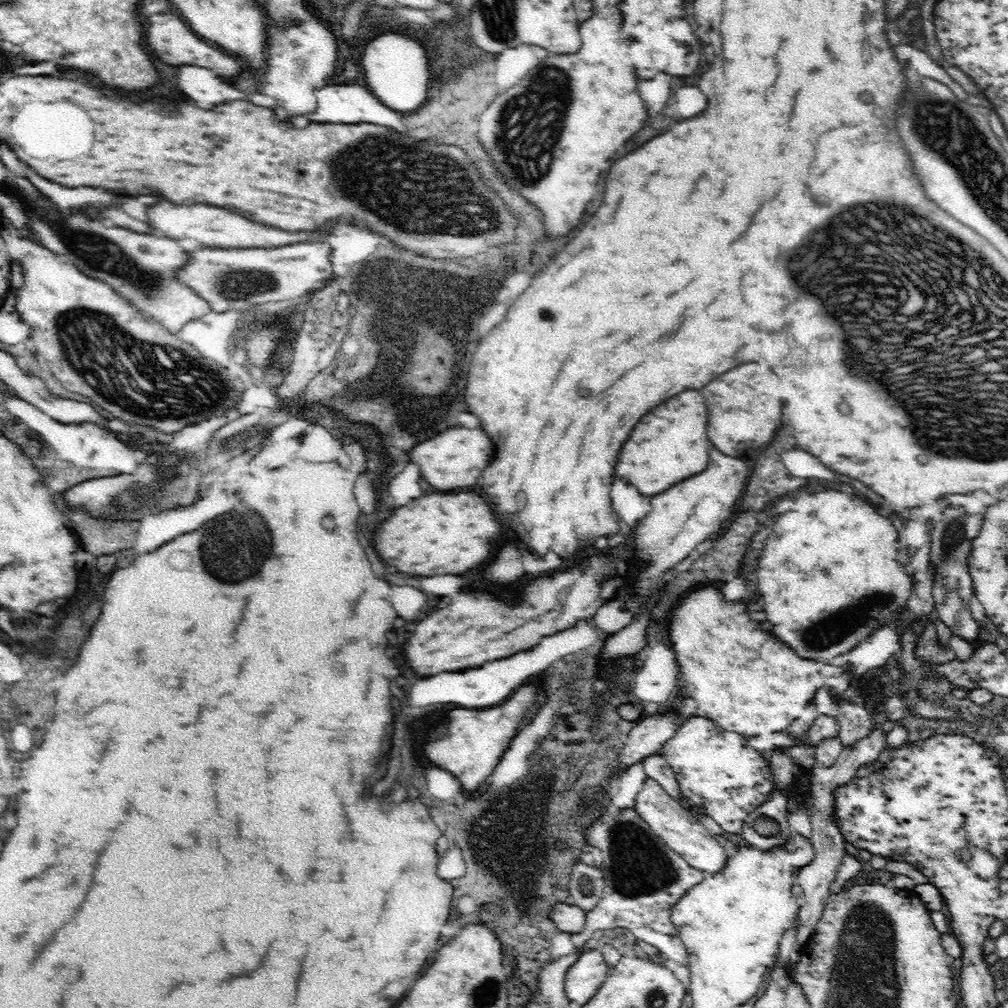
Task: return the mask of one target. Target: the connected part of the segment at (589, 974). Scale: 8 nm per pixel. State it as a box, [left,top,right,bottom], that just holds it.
[564,949,606,1003]

